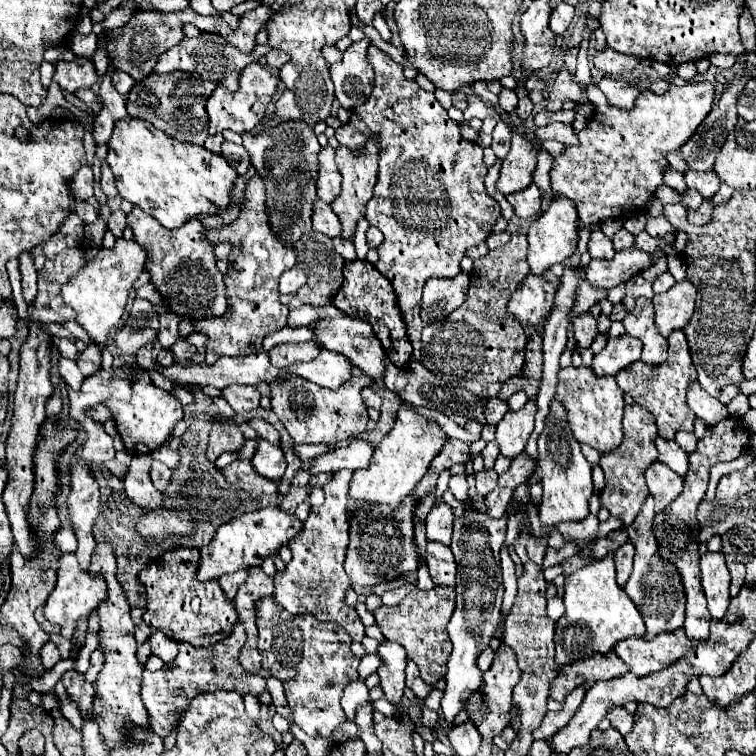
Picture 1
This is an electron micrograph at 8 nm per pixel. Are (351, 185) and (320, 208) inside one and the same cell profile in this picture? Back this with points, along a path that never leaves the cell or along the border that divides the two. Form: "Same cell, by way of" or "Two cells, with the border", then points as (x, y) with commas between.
Two cells, with the border (330, 204), (330, 207), (334, 210), (334, 213), (336, 213), (336, 215), (339, 217), (341, 223), (341, 236)

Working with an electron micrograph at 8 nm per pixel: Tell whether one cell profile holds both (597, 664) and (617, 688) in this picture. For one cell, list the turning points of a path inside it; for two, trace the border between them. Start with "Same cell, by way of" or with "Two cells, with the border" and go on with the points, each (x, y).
Two cells, with the border (587, 688), (590, 688), (596, 681), (612, 680), (613, 678), (621, 677), (622, 675), (625, 675), (627, 672), (629, 672)

